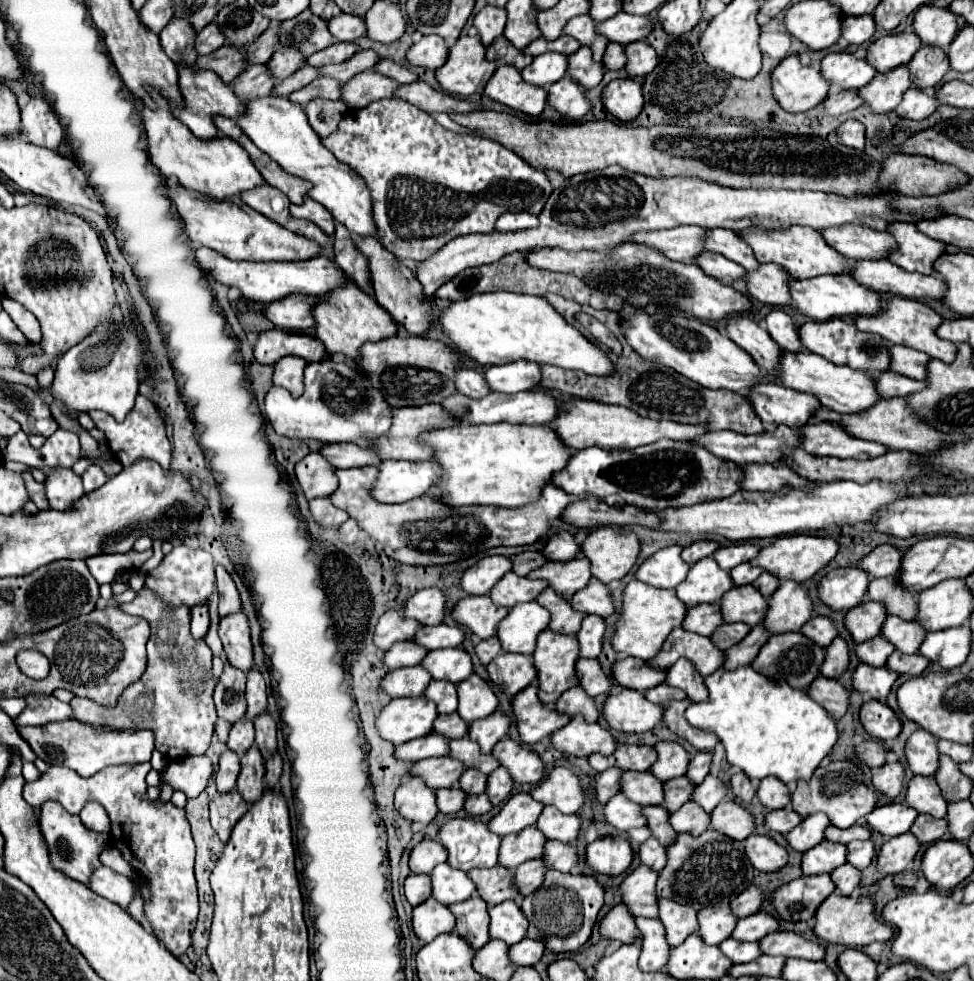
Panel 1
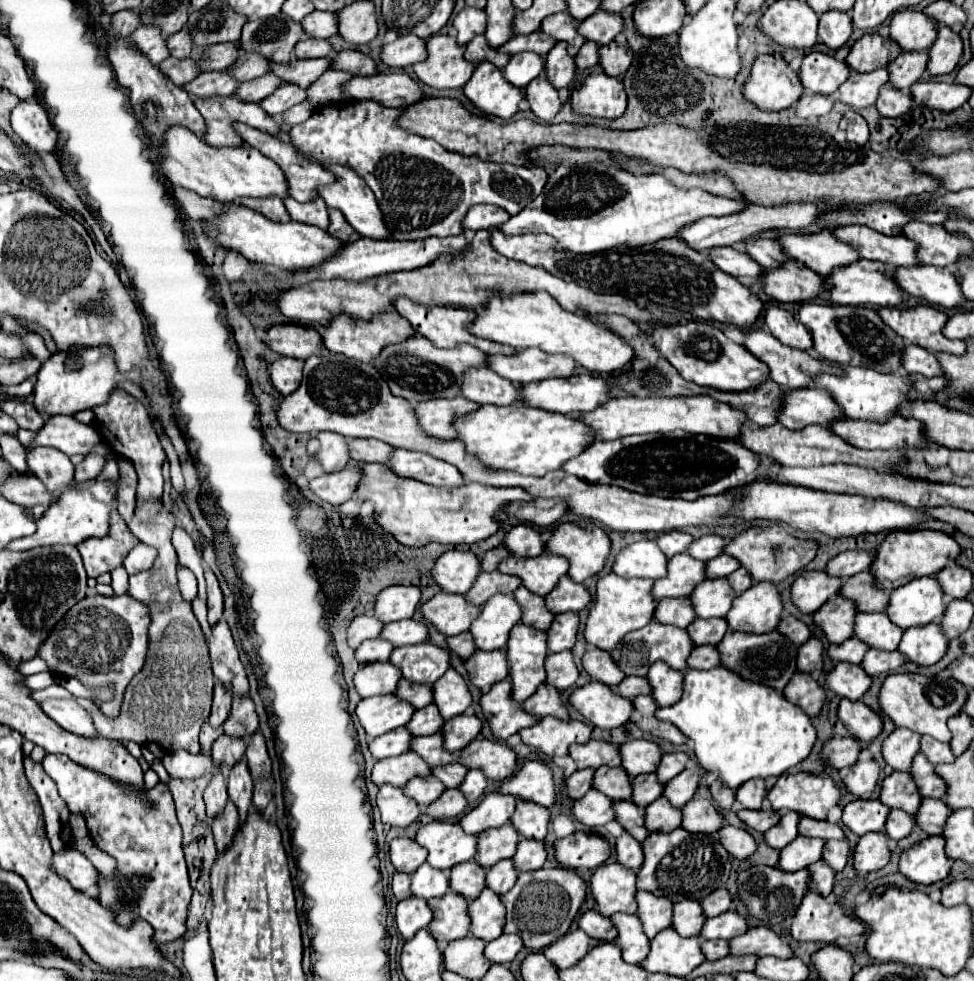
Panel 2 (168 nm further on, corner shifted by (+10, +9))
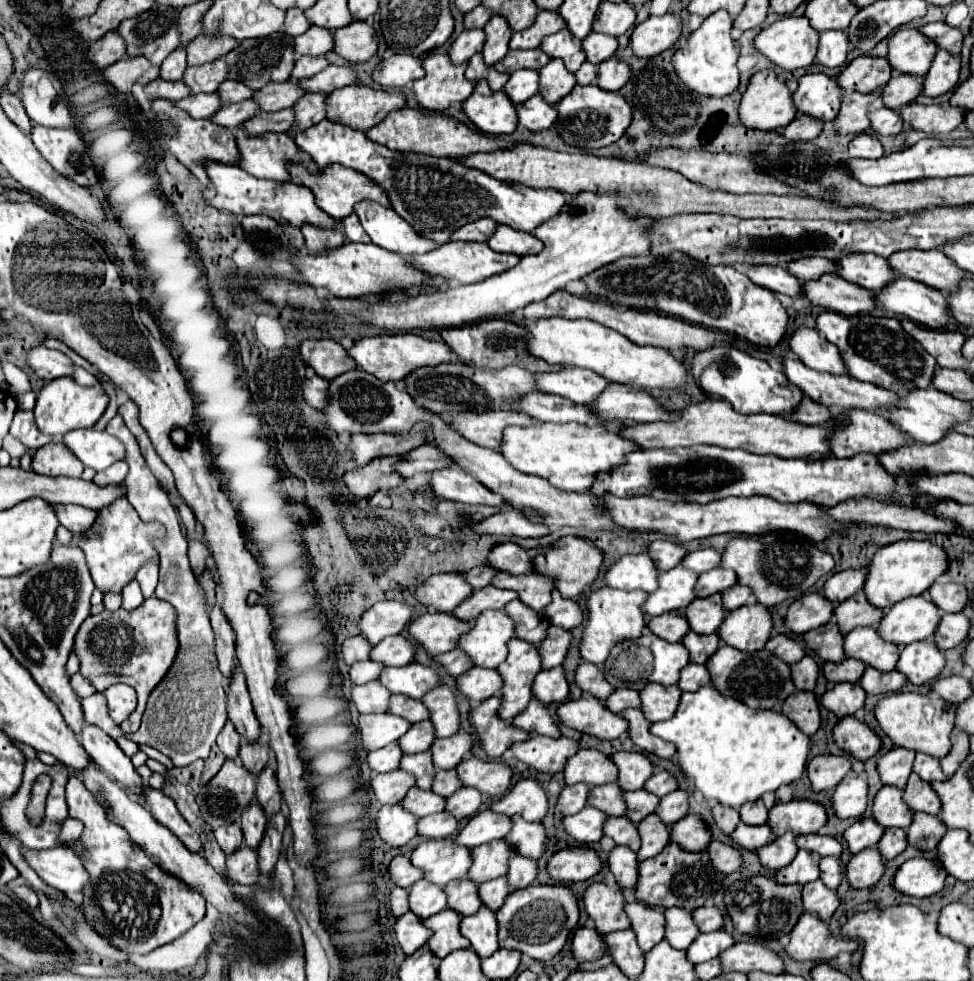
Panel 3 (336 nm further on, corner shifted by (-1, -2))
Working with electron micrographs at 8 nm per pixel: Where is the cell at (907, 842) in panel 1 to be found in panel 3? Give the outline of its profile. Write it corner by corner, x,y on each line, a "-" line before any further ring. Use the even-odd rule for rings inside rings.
868,847
848,861
844,877
852,889
866,889
876,885
882,873
884,873
884,863
878,849

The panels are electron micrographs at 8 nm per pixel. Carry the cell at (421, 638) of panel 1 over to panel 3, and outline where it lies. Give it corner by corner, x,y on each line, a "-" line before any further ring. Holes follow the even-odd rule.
392,635
380,641
376,647
372,647
370,659
386,667
402,667
412,661
414,651
416,651
416,645
410,639
404,639
402,635

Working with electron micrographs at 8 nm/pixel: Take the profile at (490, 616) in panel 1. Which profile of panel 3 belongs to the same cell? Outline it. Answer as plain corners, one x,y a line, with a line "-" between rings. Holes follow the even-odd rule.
424,613
410,621
410,637
424,647
428,655
440,655
458,647
458,637
470,629
470,623
448,613

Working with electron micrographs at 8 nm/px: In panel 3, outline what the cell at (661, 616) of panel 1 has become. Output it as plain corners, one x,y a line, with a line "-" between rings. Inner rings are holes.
602,587
598,591
592,591
592,595
586,601
586,621
584,621
584,633
580,639
580,655
584,661
592,665
602,665
608,657
610,649
624,639
636,639
646,629
644,613
640,611
640,605
646,601
648,593
644,591
620,591
612,587

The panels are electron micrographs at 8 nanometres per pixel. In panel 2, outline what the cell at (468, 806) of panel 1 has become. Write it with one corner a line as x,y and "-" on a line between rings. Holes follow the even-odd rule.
451,788
445,790
433,804
425,806
423,812
437,818
437,820
451,820
455,816
459,816
467,806
467,800
461,796
459,788

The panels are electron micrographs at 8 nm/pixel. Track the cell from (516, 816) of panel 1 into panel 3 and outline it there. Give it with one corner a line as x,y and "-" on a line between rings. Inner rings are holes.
488,809
488,811
480,811
474,817
470,817
454,841
456,845
474,849
494,839
504,839
510,829
512,829
510,817

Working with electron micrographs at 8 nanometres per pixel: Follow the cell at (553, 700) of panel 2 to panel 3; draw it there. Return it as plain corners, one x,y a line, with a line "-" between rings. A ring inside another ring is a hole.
532,699
528,703
528,707
524,709
524,713
516,715
510,723
518,729
528,731
530,735
544,735
544,737
554,737
554,739
560,737
556,721
550,717
544,703
536,701
536,699

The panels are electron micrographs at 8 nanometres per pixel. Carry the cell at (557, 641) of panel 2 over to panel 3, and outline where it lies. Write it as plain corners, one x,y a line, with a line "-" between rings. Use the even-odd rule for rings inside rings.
550,627
544,641
540,643
540,659
542,659
542,669
552,669
564,663
568,645
570,645
570,631
560,629
560,627

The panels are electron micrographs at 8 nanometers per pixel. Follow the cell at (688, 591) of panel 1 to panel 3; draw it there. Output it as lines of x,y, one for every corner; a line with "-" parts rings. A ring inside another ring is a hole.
678,565
676,569
664,571
658,575
658,589
648,595
644,601
644,615
655,617
670,611
682,611
688,607
694,595
694,585
698,575

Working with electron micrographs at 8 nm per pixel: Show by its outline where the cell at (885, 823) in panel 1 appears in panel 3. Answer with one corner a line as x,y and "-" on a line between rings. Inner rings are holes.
868,817
868,819
854,821
844,831
842,839
848,845
848,851
854,855
854,853
860,853
866,847
874,847
880,841
882,833
884,833
884,827
880,827
876,821
872,821
872,817

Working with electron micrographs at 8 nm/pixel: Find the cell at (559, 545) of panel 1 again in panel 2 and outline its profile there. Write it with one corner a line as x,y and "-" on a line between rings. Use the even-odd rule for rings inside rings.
519,524
509,530
503,544
515,556
539,556
545,554
545,536
529,524

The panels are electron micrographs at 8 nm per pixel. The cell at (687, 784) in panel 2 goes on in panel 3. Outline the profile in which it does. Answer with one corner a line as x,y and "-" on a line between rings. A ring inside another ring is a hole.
676,789
674,793
668,793
660,799
656,811
654,811
664,825
674,825
688,813
688,797
684,791

